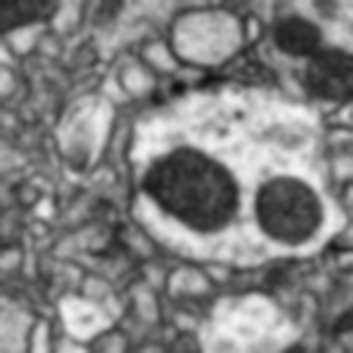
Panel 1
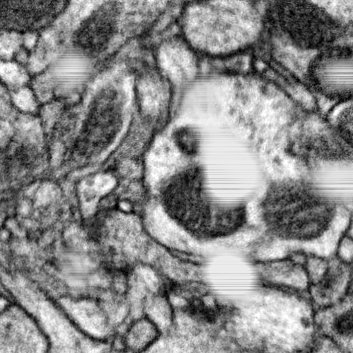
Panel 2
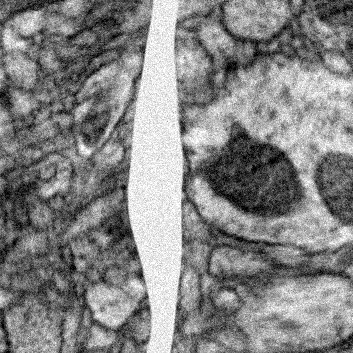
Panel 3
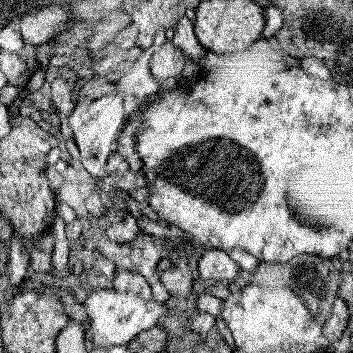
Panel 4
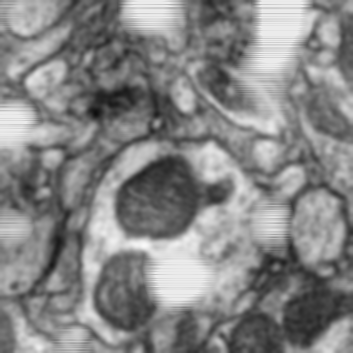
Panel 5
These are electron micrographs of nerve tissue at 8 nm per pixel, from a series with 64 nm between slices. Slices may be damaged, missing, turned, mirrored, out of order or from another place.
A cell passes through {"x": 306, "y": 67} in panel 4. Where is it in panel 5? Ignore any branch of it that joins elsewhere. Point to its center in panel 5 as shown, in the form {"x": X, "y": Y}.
{"x": 246, "y": 300}

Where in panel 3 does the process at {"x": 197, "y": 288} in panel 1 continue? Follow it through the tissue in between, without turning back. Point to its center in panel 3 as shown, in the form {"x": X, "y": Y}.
{"x": 225, "y": 262}

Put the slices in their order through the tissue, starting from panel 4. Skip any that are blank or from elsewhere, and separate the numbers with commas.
4, 1, 3, 5, 2

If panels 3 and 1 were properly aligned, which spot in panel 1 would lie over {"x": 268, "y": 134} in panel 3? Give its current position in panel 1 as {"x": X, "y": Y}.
{"x": 216, "y": 150}

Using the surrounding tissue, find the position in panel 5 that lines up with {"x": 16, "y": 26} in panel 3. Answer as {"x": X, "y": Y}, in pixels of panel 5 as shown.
{"x": 327, "y": 25}

